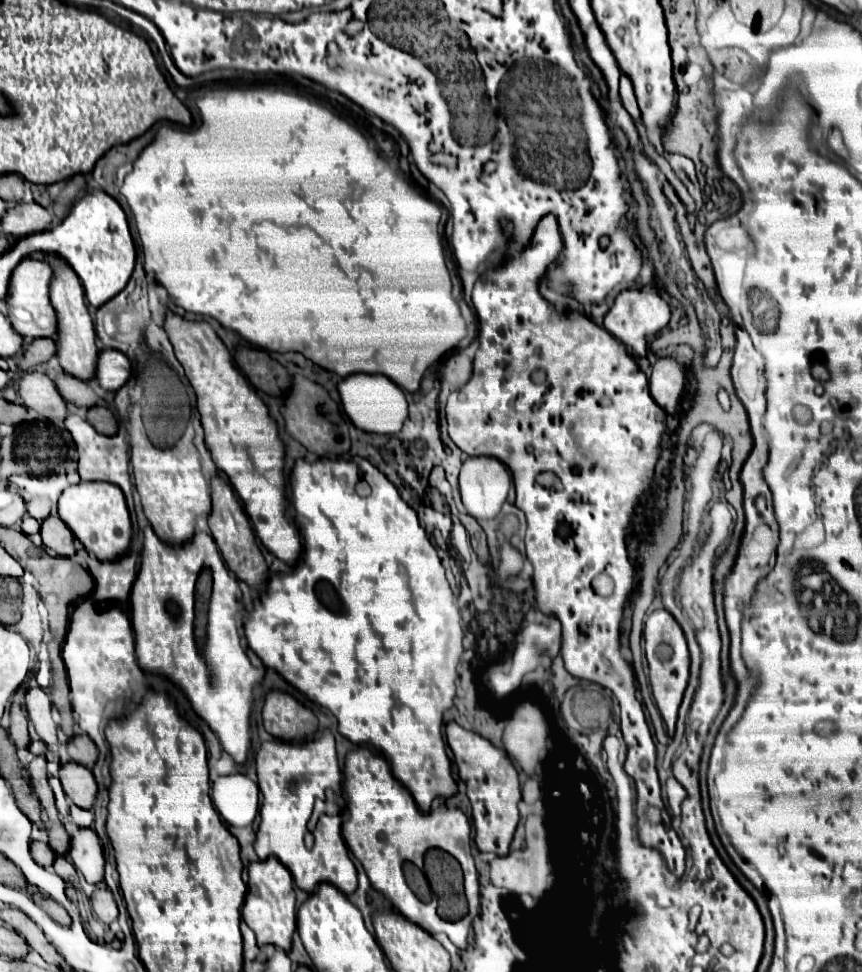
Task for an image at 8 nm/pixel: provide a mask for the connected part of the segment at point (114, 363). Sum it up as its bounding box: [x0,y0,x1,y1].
[94,350,130,392]

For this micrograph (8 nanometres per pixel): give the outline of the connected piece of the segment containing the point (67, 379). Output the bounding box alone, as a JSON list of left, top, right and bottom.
[54,373,98,408]

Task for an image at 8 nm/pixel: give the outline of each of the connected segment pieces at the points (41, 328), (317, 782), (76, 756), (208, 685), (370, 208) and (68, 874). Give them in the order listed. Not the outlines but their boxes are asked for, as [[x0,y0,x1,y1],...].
[[6,258,56,338],[254,730,356,894],[66,734,98,768],[130,526,260,764],[122,90,466,392],[54,856,78,886]]

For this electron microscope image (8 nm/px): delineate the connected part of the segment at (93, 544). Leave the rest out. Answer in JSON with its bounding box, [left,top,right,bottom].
[58,482,132,560]

